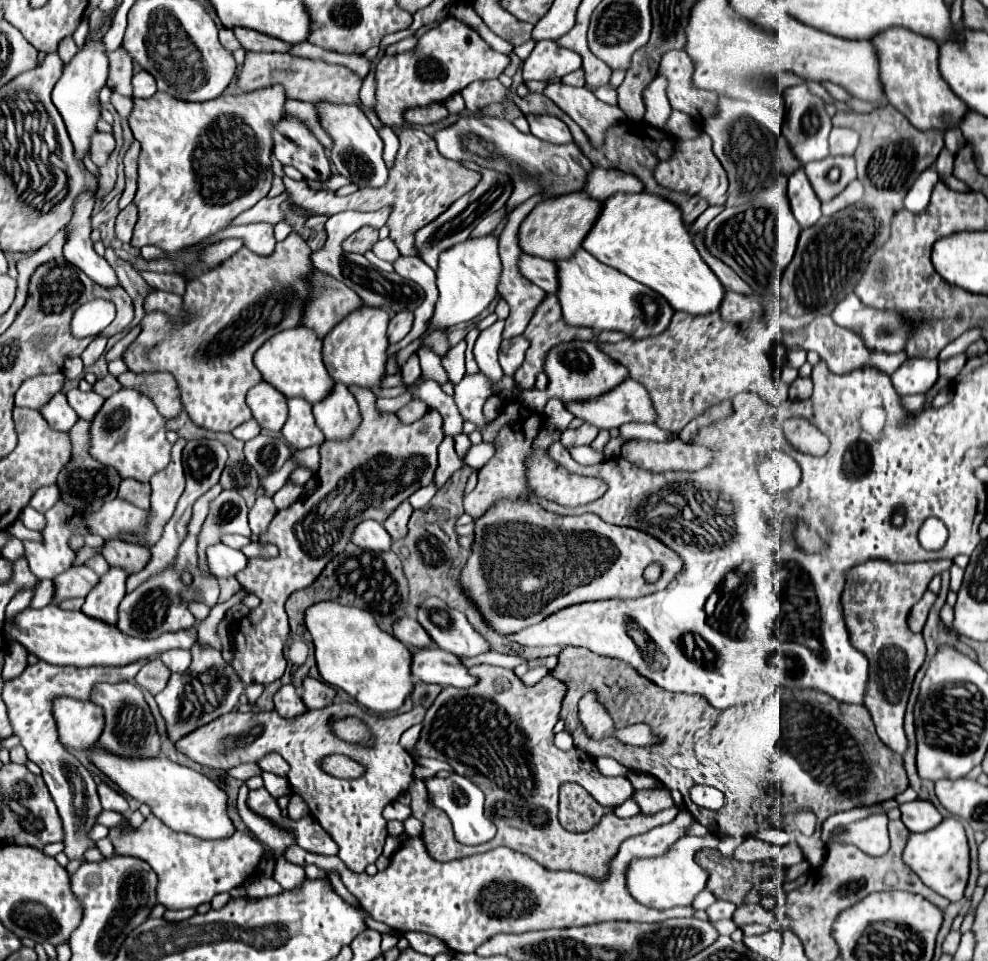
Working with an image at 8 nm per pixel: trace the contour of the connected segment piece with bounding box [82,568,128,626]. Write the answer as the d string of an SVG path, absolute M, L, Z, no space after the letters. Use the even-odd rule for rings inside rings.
M110 568L108 574L104 574L98 582L98 586L86 596L86 602L82 606L82 612L86 616L100 618L100 622L118 624L118 604L124 598L124 584L128 580L128 574L122 568Z

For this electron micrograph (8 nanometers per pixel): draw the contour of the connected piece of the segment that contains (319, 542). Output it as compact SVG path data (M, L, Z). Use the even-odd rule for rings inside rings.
M350 386L348 390L360 408L362 422L358 430L354 430L348 440L326 440L322 444L318 490L278 510L268 530L260 534L260 544L276 544L280 554L276 558L248 558L246 570L236 574L240 586L260 598L260 606L236 620L230 630L234 642L230 666L244 686L266 686L278 680L286 670L284 644L290 634L288 616L284 612L286 598L318 578L324 566L346 548L358 522L368 518L384 522L398 504L434 478L436 448L444 438L442 416L430 410L418 422L406 426L398 422L396 414L378 412L376 396L370 390L362 390L360 386Z

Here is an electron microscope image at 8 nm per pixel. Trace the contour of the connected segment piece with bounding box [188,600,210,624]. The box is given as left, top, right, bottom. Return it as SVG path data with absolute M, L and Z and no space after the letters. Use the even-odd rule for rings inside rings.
M196 600L188 602L188 606L190 606L190 612L192 612L192 614L194 614L194 618L196 618L196 624L200 624L200 622L210 614L210 608L208 608L206 604L196 602Z

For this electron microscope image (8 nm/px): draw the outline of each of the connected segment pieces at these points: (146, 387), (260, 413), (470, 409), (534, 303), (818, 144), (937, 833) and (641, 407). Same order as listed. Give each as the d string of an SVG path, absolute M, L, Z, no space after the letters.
M126 372L118 378L118 382L124 388L134 388L134 390L146 394L158 406L158 412L166 420L176 418L184 408L180 402L178 386L176 386L176 380L172 374L166 374L166 372L154 372L154 374Z
M260 382L246 394L246 404L252 410L252 418L260 424L260 428L280 432L288 416L284 394L280 394L274 386Z
M482 372L478 374L466 374L460 384L454 386L454 402L462 414L464 420L470 420L476 424L478 430L482 430L488 420L482 414L484 402L496 394L496 384L488 380Z
M536 194L534 198L528 198L526 202L522 202L522 206L514 208L512 214L508 216L508 224L500 236L500 242L498 242L498 248L500 248L500 258L502 258L502 274L500 274L500 282L498 282L498 294L510 302L510 316L506 320L506 328L504 328L504 338L514 338L514 336L520 336L530 318L534 316L534 310L538 308L538 304L542 302L542 298L546 298L546 292L538 286L532 286L532 282L528 282L526 278L522 278L522 274L518 272L518 254L522 254L520 246L518 246L518 228L520 228L520 222L526 218L526 214L530 214L530 210L542 200L542 194Z
M806 84L792 86L784 92L786 100L786 122L784 122L784 136L794 152L794 156L806 164L812 160L822 160L828 156L828 134L832 130L832 120L826 112L826 104L822 98L814 96Z
M946 818L930 832L910 834L904 854L902 854L902 860L906 860L906 864L918 874L918 878L934 892L948 898L950 902L962 900L964 888L968 882L970 858L968 858L968 840L966 840L960 820Z
M626 378L620 386L614 386L610 392L596 396L594 400L580 400L580 402L564 404L564 406L574 418L580 418L586 424L594 424L596 428L606 428L606 430L618 428L626 422L654 422L656 420L656 414L654 414L646 388L640 382L630 380L630 378Z

